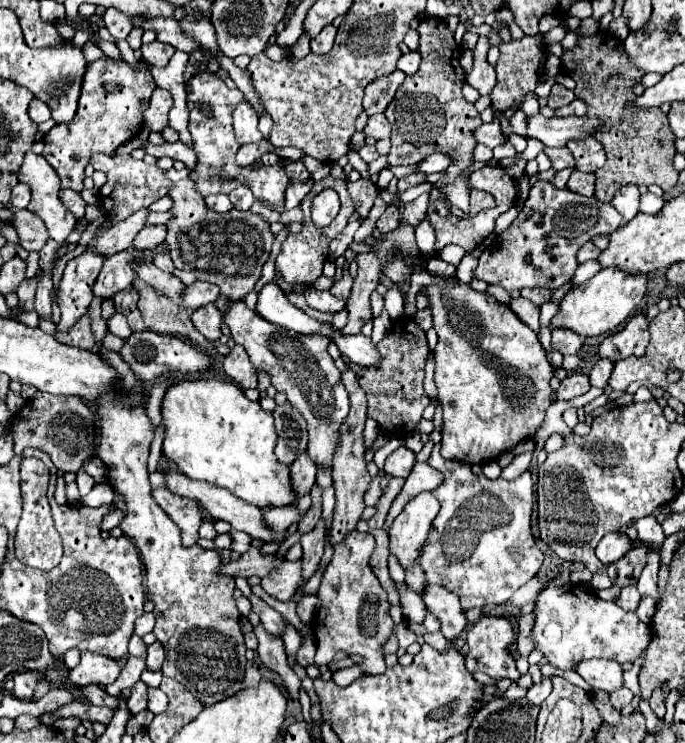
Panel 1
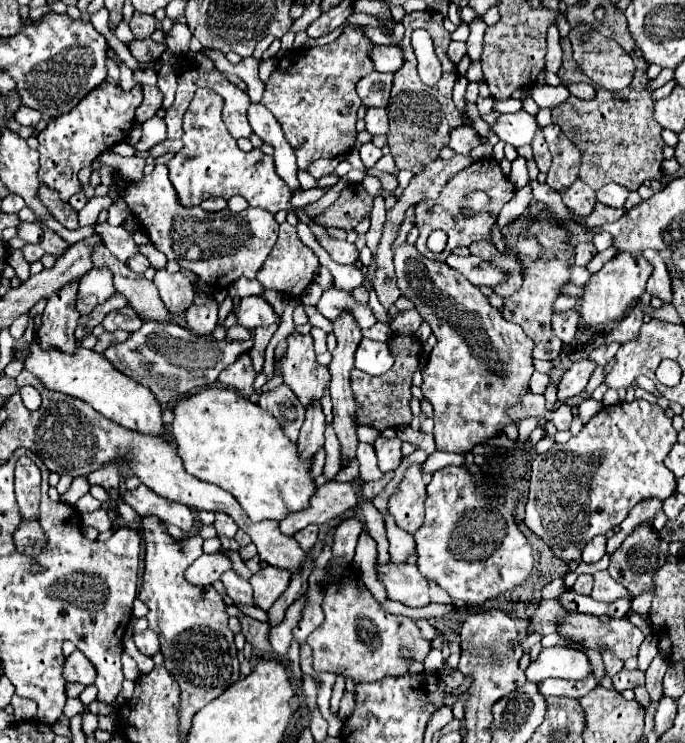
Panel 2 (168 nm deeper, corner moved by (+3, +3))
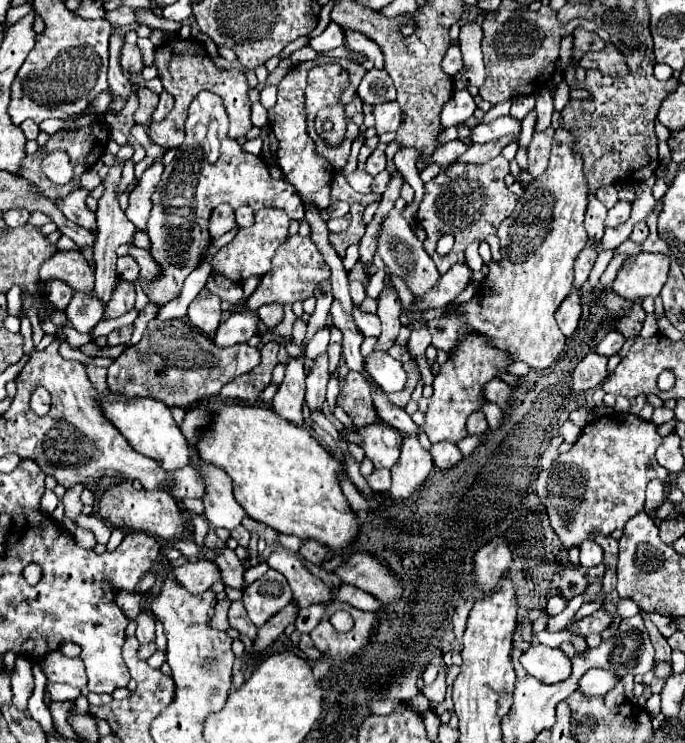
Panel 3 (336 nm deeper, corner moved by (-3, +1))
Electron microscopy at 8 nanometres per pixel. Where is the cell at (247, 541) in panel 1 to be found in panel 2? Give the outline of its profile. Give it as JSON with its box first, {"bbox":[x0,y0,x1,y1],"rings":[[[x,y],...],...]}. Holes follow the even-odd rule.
{"bbox":[213,512,239,538],"rings":[[[215,512],[215,522],[213,526],[217,528],[217,536],[227,536],[227,538],[233,538],[235,532],[239,530],[237,524],[233,522],[231,516],[227,516],[225,512]]]}

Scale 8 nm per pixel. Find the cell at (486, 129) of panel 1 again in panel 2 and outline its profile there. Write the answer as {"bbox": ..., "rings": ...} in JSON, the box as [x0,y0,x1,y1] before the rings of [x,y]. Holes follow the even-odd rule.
{"bbox":[447,126,479,154],"rings":[[[457,126],[451,132],[451,140],[447,146],[457,154],[469,154],[475,146],[479,146],[477,132],[471,126]]]}

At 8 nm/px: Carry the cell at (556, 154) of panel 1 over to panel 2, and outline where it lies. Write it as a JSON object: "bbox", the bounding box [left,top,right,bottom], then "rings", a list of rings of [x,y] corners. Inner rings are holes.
{"bbox":[531,128,551,174],"rings":[[[541,128],[537,130],[537,134],[535,134],[533,142],[531,142],[531,148],[533,148],[533,160],[535,160],[537,168],[539,168],[539,172],[547,174],[549,164],[551,164],[551,156],[549,156],[549,148],[547,148],[547,144],[545,144],[545,140],[543,140]]]}

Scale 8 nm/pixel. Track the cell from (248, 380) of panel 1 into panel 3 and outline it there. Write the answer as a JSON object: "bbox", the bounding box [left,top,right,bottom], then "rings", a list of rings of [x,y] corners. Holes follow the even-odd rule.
{"bbox":[219,342,279,404],"rings":[[[275,342],[265,344],[261,348],[261,354],[263,354],[261,364],[255,366],[255,370],[241,374],[239,378],[235,378],[227,386],[223,386],[219,396],[221,398],[237,398],[237,400],[255,404],[259,400],[259,394],[271,384],[271,372],[279,362],[277,352],[279,352],[279,344],[275,344]]]}

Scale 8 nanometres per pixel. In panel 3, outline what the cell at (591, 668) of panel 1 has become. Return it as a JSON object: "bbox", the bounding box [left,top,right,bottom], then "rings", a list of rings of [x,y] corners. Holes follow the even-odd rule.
{"bbox":[521,644,571,684],"rings":[[[533,644],[521,656],[521,664],[527,674],[543,684],[561,682],[571,674],[571,658],[561,648],[549,648],[543,644]]]}

